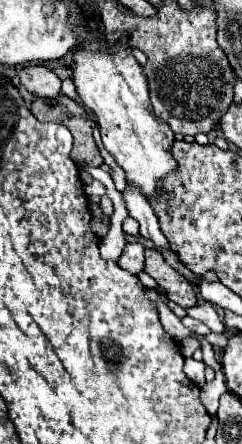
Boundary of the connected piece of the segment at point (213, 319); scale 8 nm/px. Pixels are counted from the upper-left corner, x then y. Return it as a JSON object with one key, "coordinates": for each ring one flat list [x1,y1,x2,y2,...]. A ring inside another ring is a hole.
{"coordinates":[[209,303,191,307,191,309,187,311,187,315,191,315,191,317,197,319,197,321,203,321,213,333,223,333,223,331,225,331,223,321,219,319,219,315,217,315,217,311,213,309,213,305,209,305],[219,329,223,329,223,331,219,331]]}

